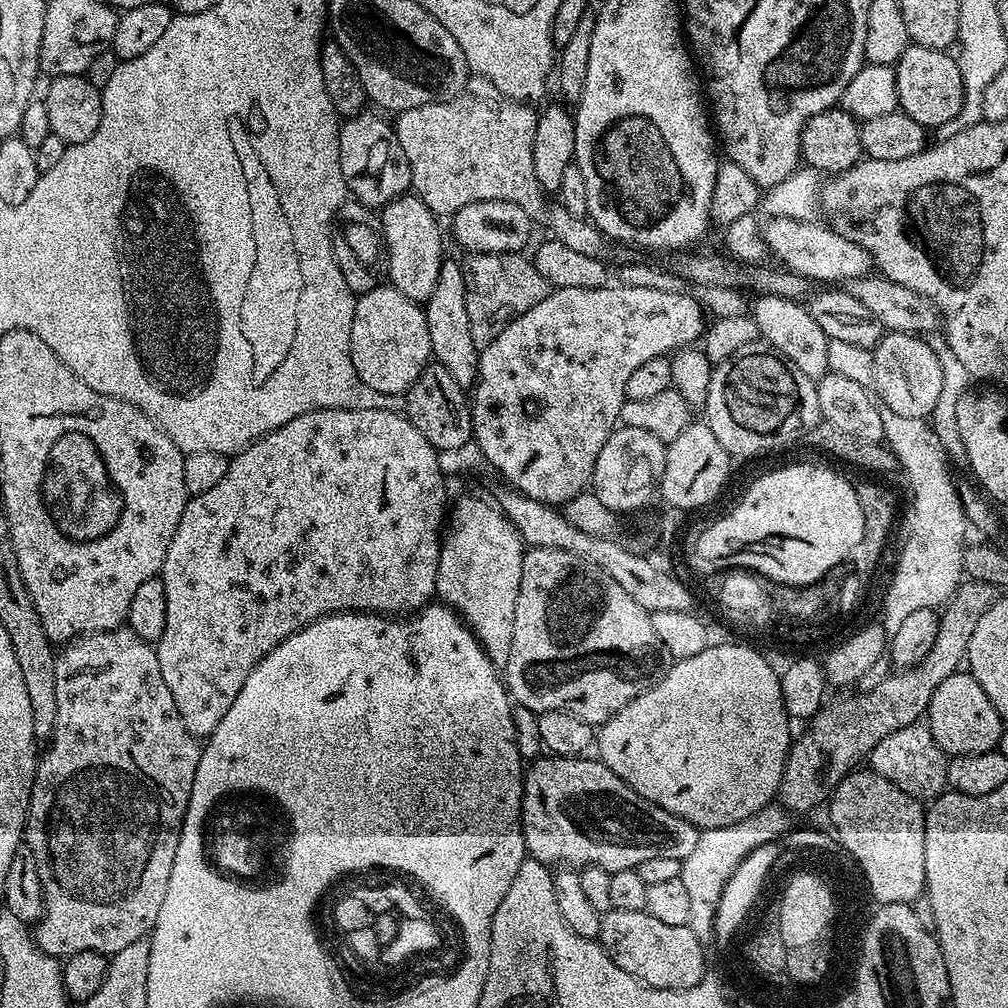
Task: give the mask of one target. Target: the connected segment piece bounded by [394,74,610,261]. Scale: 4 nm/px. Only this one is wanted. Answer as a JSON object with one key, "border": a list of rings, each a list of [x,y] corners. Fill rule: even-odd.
{"border":[[[472,74],[464,83],[464,89],[451,100],[414,106],[399,113],[395,117],[394,127],[398,142],[402,142],[402,154],[406,154],[406,162],[410,166],[411,191],[422,202],[426,202],[428,209],[438,218],[451,217],[453,212],[462,210],[462,206],[470,206],[474,202],[518,202],[518,206],[530,214],[533,225],[540,227],[541,224],[551,239],[562,242],[562,246],[570,246],[570,250],[578,254],[607,261],[610,244],[604,233],[599,232],[596,225],[587,219],[570,214],[570,210],[566,210],[559,202],[552,201],[551,204],[548,201],[551,199],[534,174],[534,130],[538,112],[532,108],[535,107],[502,94],[494,82]]]}

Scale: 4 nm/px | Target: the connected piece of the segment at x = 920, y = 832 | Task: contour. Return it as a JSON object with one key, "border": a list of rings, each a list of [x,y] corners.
{"border":[[[871,770],[860,771],[851,771],[830,793],[826,809],[828,808],[828,816],[832,819],[831,831],[834,836],[836,831],[836,836],[840,839],[839,847],[860,865],[871,899],[877,905],[911,904],[926,892],[925,805],[910,794],[898,790],[894,782],[882,778],[878,773]]]}

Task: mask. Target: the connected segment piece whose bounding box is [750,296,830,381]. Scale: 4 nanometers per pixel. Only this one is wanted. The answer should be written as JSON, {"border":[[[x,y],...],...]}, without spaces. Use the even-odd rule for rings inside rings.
{"border":[[[777,296],[759,297],[751,305],[751,315],[756,317],[763,343],[771,344],[789,364],[812,380],[820,380],[830,371],[828,367],[828,335],[814,322],[803,303]]]}

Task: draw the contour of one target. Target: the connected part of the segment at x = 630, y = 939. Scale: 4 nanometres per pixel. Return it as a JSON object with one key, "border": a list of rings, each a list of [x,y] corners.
{"border":[[[613,908],[600,917],[598,939],[614,966],[622,966],[626,974],[648,988],[688,992],[690,986],[698,986],[698,982],[704,981],[706,948],[688,926],[669,926],[666,922],[658,922],[658,918],[654,918],[646,910],[635,912]]]}

